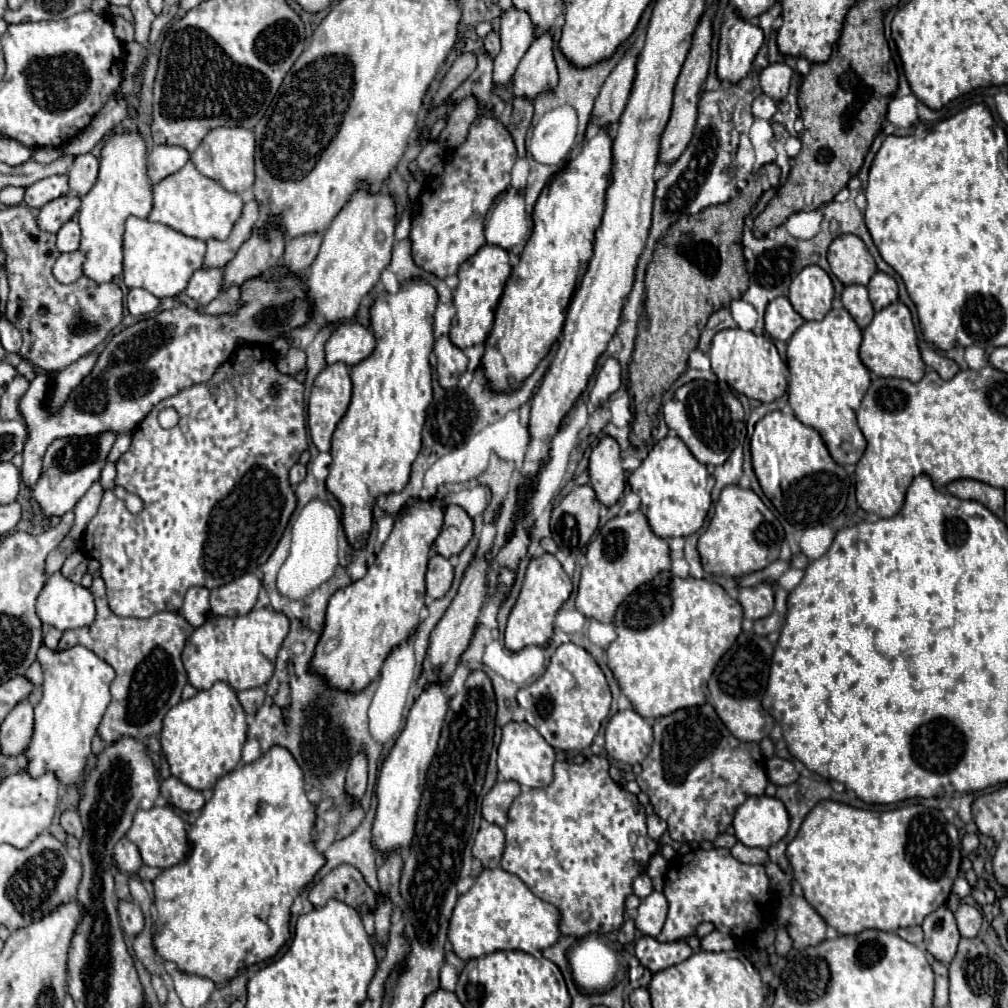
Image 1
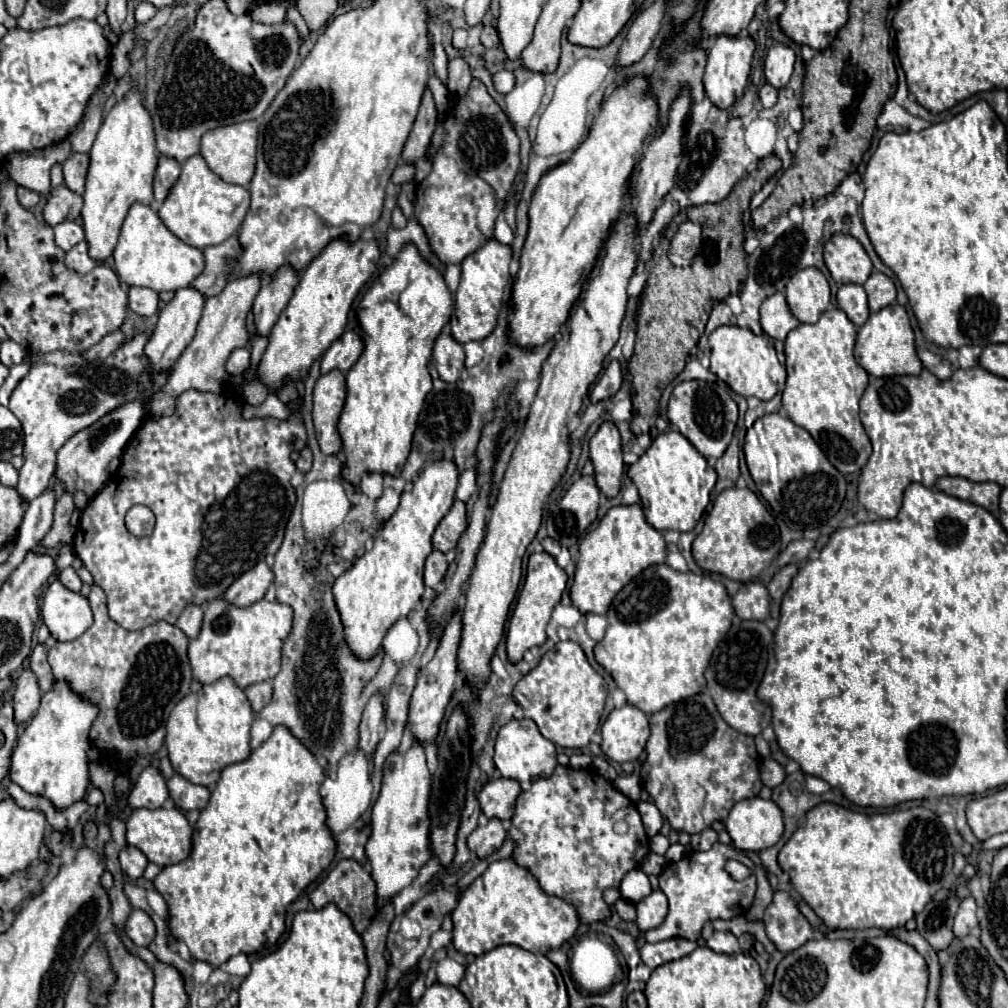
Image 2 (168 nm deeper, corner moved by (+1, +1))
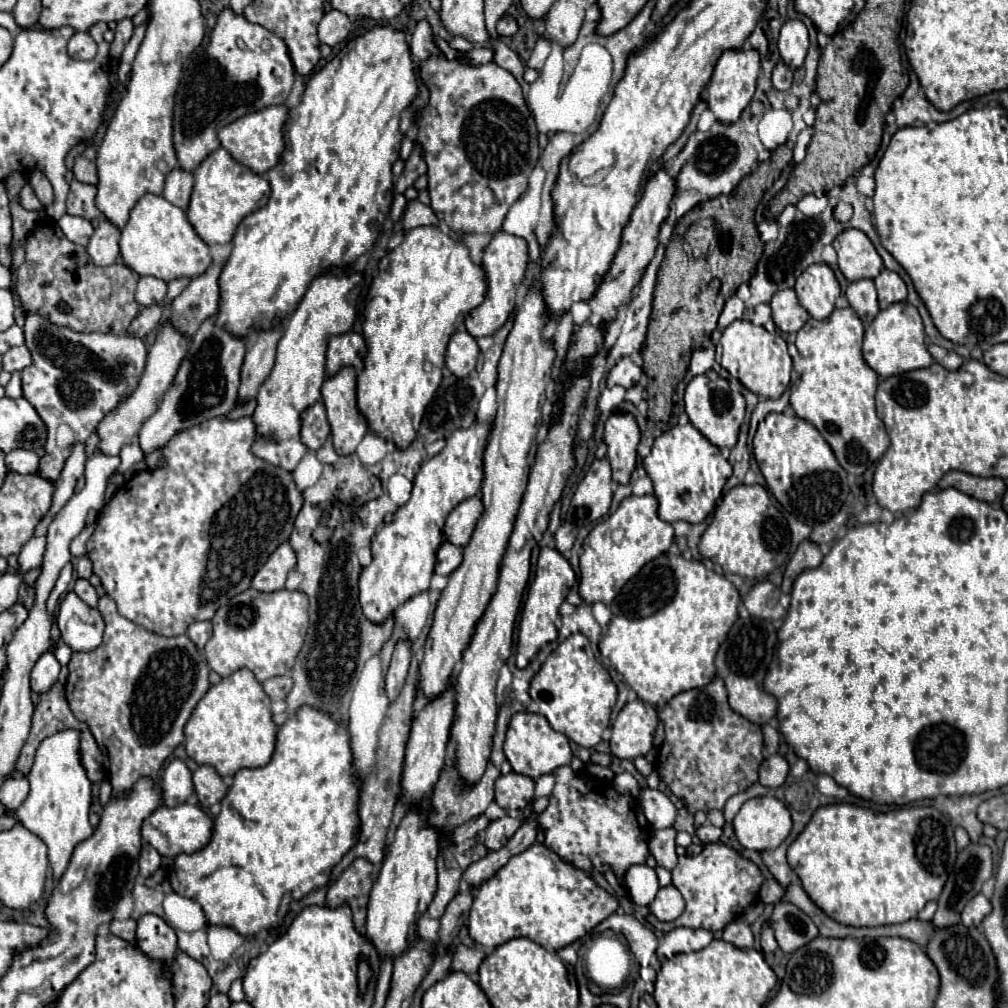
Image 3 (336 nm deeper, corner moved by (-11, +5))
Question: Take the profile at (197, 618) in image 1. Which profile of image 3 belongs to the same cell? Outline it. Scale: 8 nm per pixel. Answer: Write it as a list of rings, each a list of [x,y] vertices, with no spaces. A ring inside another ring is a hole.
[[[211,621],[191,623],[189,629],[187,629],[187,635],[189,635],[189,639],[195,643],[195,647],[197,647],[199,651],[203,651],[205,643],[207,643],[209,637],[211,637]]]

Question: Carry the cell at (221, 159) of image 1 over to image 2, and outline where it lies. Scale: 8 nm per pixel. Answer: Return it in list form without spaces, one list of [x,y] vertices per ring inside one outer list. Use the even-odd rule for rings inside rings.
[[[243,121],[235,125],[217,127],[207,131],[201,139],[201,155],[207,167],[227,183],[249,187],[255,171],[255,147],[257,147],[257,121]]]

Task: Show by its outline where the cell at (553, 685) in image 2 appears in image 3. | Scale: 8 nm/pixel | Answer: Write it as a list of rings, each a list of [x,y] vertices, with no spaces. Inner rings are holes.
[[[575,633],[545,659],[539,673],[531,681],[529,695],[555,731],[565,733],[577,745],[591,749],[601,741],[601,733],[609,725],[611,711],[617,701],[617,687],[607,669],[595,659],[589,639]]]

